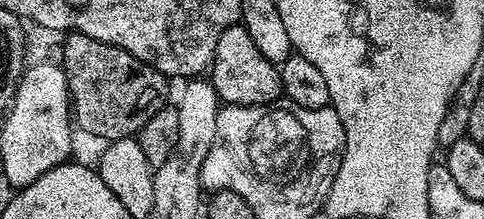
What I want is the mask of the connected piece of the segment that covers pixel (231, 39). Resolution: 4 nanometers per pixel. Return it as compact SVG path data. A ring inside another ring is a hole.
M240 23L227 27L223 35L219 35L219 43L215 43L211 80L213 90L225 105L272 105L283 93L280 68L269 61L259 47L255 47L251 35L247 35L245 26Z

